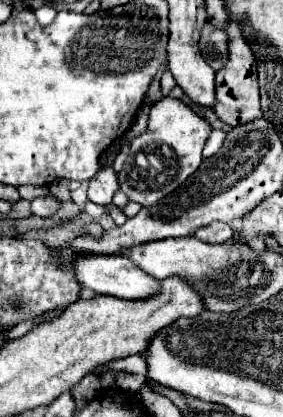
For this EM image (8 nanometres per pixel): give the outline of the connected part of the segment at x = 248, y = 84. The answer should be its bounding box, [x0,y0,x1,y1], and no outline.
[216,19,262,125]

